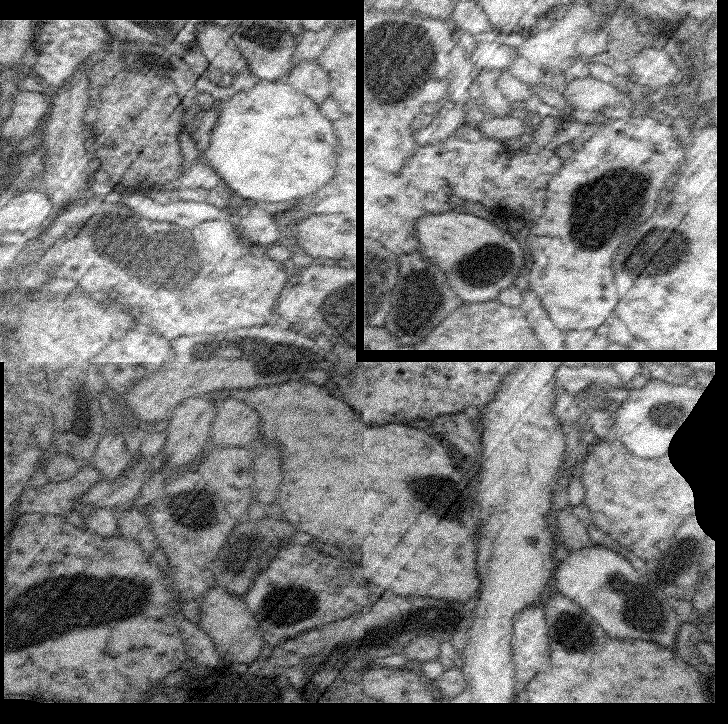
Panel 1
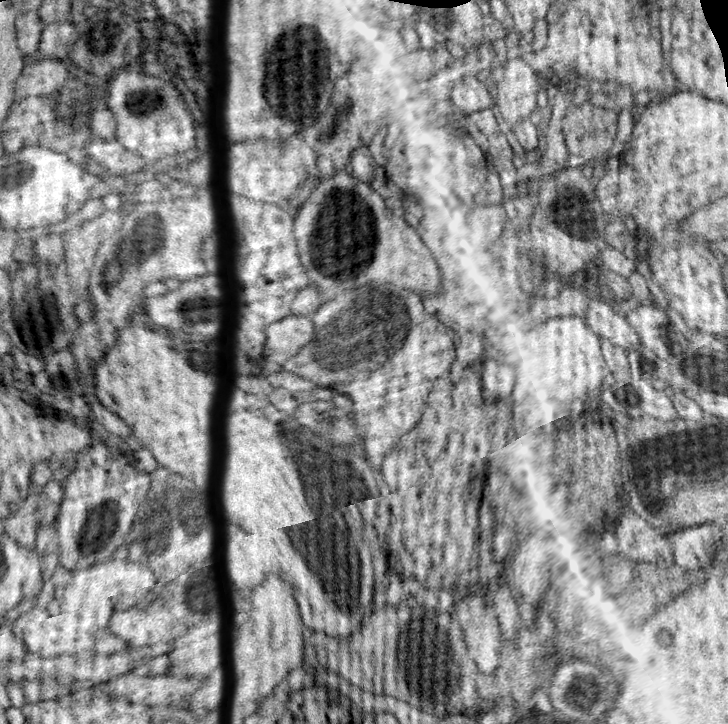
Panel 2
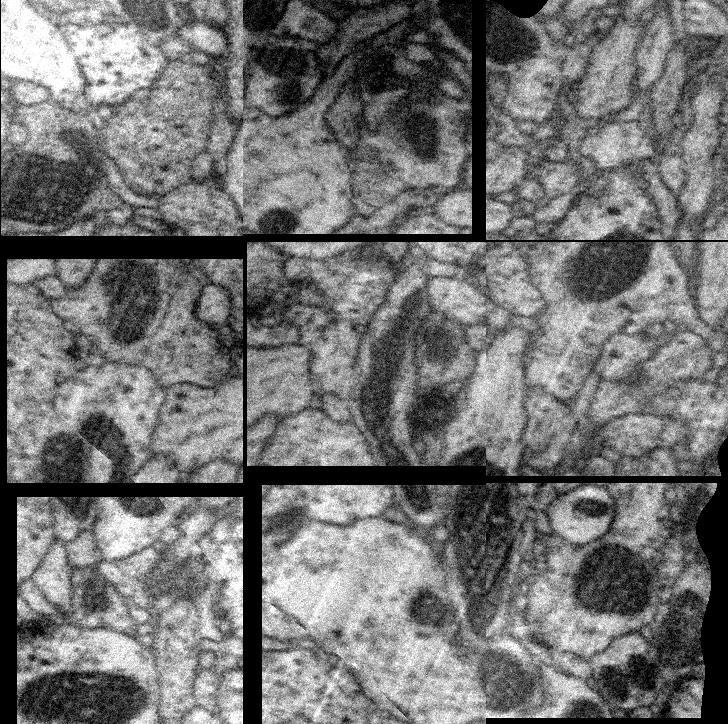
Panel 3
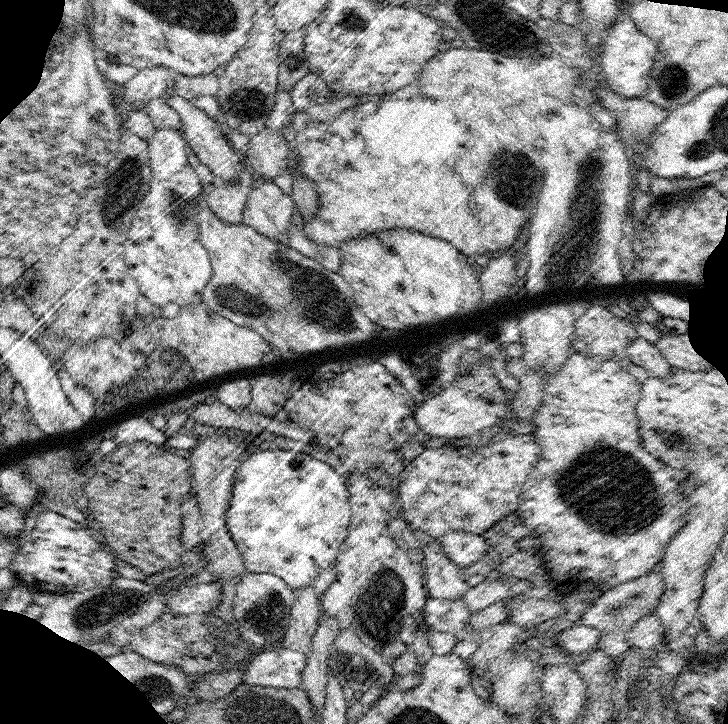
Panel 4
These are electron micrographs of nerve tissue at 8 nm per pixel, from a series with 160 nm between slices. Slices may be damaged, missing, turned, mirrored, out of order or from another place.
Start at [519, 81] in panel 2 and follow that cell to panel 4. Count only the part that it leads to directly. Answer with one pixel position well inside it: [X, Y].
[517, 687]

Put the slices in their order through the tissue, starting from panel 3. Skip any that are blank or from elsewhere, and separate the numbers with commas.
3, 4, 1, 2

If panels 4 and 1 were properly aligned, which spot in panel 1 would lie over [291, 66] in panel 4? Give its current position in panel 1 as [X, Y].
[231, 556]

